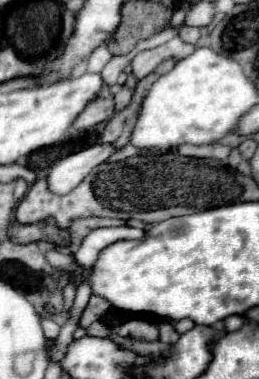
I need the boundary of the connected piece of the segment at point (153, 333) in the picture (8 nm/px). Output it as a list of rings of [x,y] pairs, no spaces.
[[[129,320],[119,328],[121,336],[131,336],[137,340],[147,340],[147,342],[155,342],[159,340],[159,330],[155,324],[143,322],[143,320]]]

